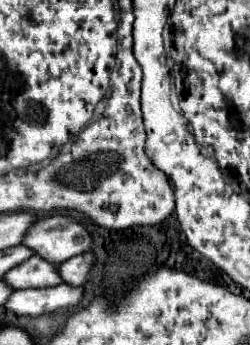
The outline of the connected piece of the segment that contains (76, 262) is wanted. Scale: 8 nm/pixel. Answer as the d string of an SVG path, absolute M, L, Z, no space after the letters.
M84 252L84 254L78 254L62 264L58 264L58 274L60 278L70 284L70 286L82 286L88 278L88 272L92 268L92 262L94 262L94 256L90 252Z

